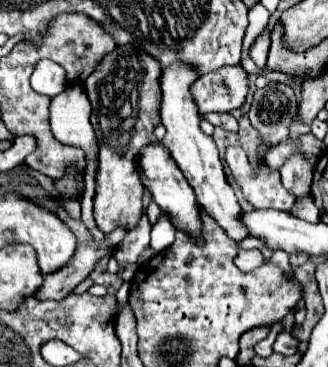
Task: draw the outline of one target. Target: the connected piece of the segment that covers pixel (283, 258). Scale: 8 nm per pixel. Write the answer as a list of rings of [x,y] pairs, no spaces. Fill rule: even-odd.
[[[274,251],[272,257],[268,260],[268,262],[276,264],[282,269],[285,269],[286,277],[288,279],[293,279],[294,276],[289,263],[289,255],[285,251]]]

